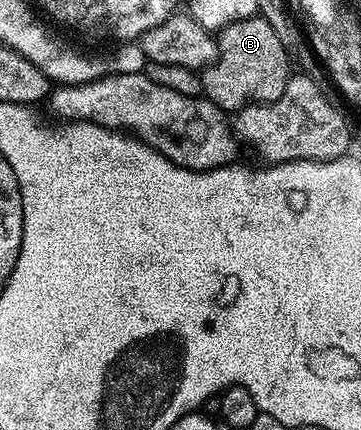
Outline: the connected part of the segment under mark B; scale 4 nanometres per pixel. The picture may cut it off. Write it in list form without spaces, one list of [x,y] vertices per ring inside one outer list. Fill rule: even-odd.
[[[261,17],[236,21],[228,25],[217,36],[218,60],[211,67],[205,68],[201,72],[202,95],[210,102],[218,106],[223,113],[237,113],[251,103],[271,103],[284,93],[286,80],[291,78],[290,71],[291,52],[286,51],[284,45],[280,45],[280,40],[276,37],[275,30],[272,29],[268,21]]]

